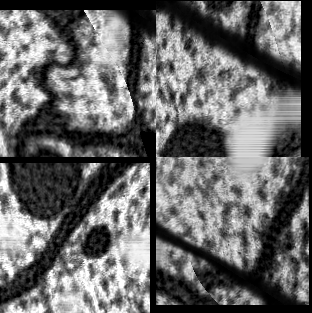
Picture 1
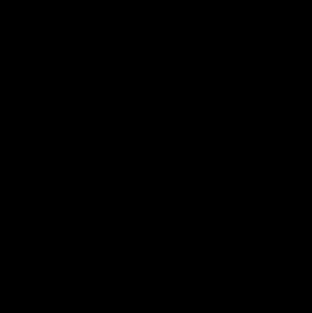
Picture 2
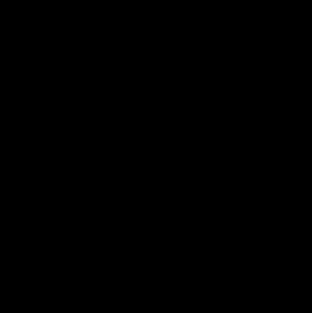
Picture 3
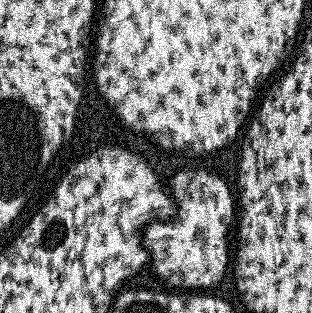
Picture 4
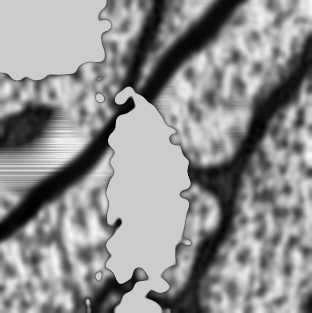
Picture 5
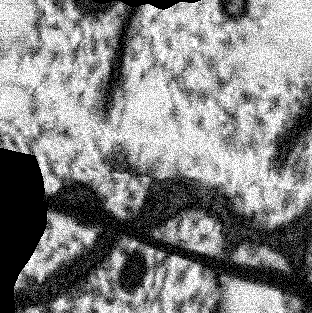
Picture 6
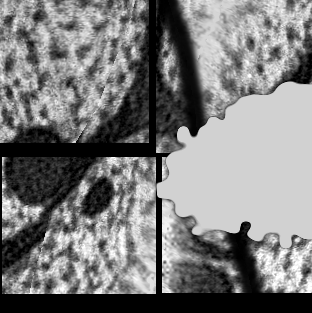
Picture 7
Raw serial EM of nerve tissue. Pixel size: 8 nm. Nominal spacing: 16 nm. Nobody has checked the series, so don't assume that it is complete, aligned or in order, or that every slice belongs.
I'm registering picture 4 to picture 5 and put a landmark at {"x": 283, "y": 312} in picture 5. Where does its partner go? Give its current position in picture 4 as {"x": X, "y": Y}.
{"x": 306, "y": 276}

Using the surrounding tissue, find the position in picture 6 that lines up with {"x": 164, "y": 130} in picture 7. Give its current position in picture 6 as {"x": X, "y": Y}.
{"x": 190, "y": 204}

